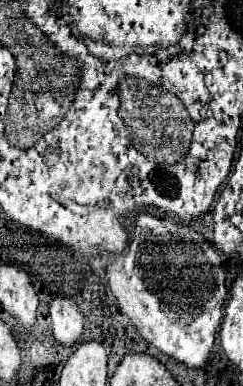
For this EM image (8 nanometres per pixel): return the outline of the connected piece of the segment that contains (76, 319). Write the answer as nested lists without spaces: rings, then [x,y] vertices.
[[[56,297],[50,303],[50,319],[56,343],[74,351],[84,333],[84,321],[76,303],[64,297]]]

